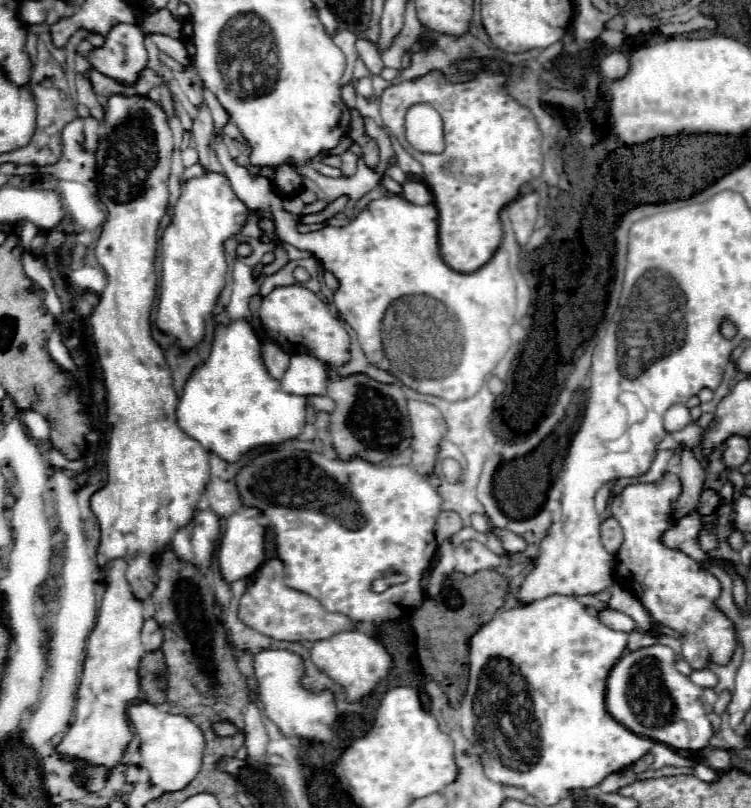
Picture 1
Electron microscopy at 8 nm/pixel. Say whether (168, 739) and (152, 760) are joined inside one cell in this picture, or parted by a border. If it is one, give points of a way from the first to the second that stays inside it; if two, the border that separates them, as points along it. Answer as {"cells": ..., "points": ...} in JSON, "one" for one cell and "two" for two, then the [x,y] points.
{"cells":"one","points":[[158,750]]}

